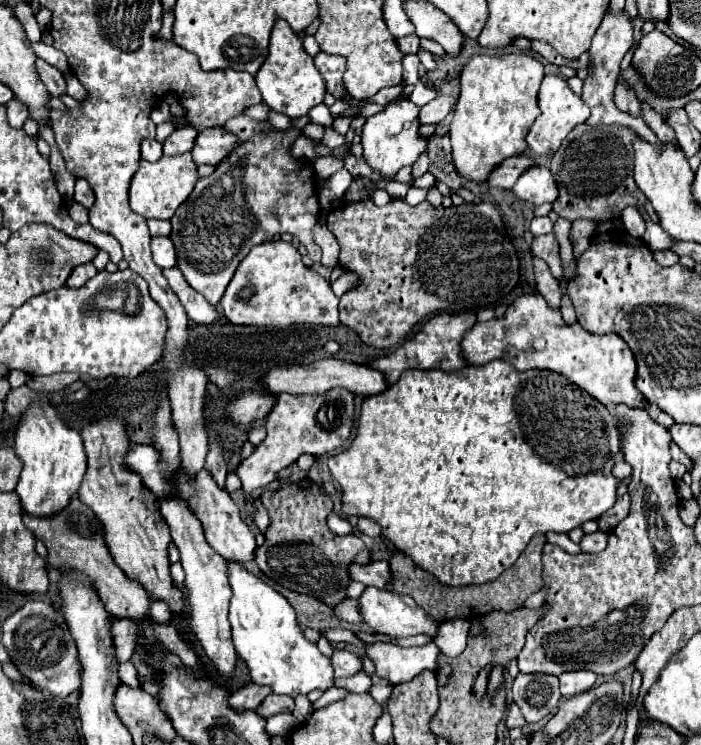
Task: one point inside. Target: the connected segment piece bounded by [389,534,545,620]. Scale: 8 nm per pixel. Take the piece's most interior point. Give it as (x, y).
(507, 593)

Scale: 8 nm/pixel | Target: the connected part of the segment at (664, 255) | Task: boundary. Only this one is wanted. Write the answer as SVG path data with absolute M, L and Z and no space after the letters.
M655 250L653 252L653 258L661 266L673 266L673 264L679 262L679 256L675 256L675 252L671 252L671 250Z

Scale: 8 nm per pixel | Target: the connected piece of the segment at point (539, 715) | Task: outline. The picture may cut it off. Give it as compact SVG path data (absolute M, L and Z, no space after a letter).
M521 674L513 682L513 702L521 708L527 722L543 720L559 702L559 678L551 674Z

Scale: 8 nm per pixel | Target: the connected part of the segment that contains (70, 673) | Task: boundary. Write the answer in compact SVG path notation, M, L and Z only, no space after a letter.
M31 600L19 608L3 622L1 644L7 648L11 662L33 688L39 688L55 698L65 698L79 688L81 668L77 646L63 614L59 614L51 604Z

